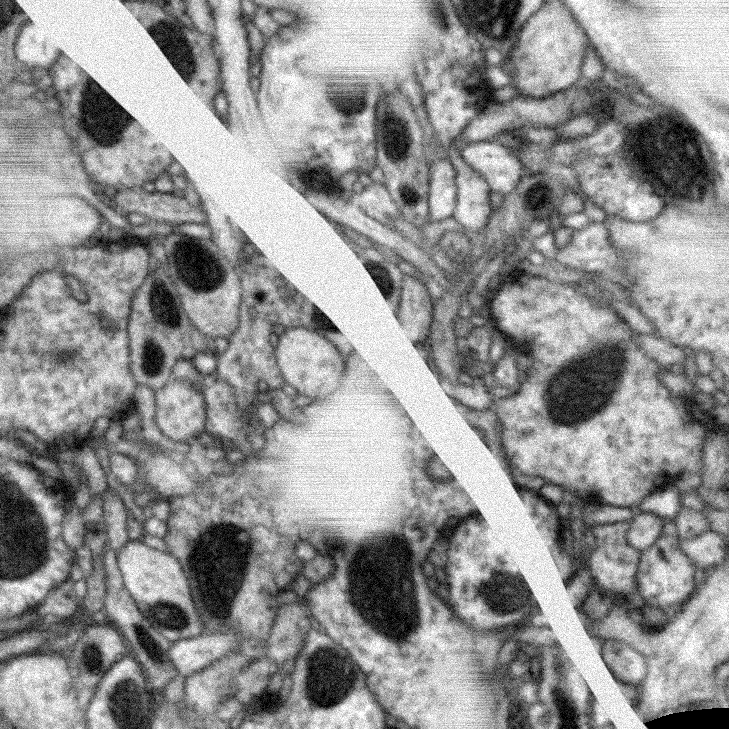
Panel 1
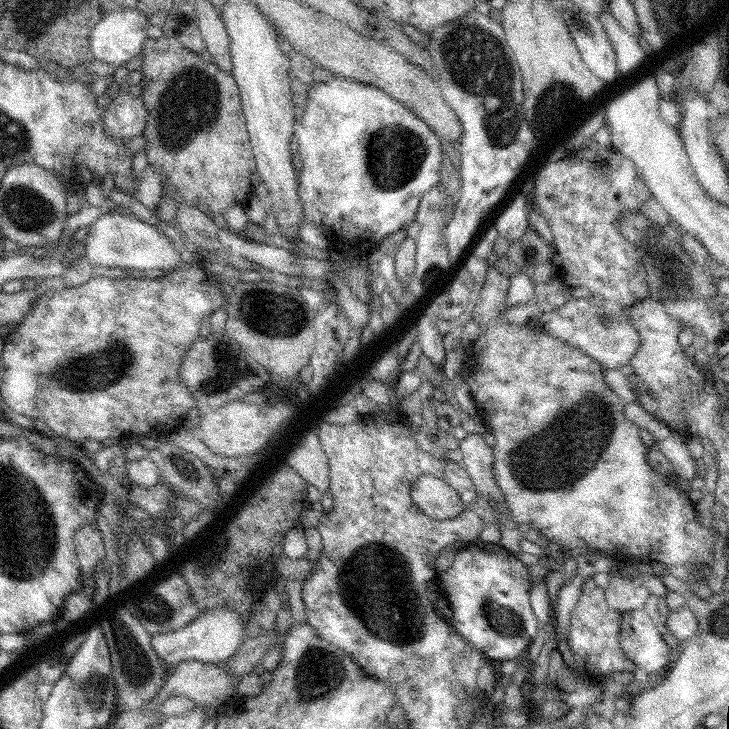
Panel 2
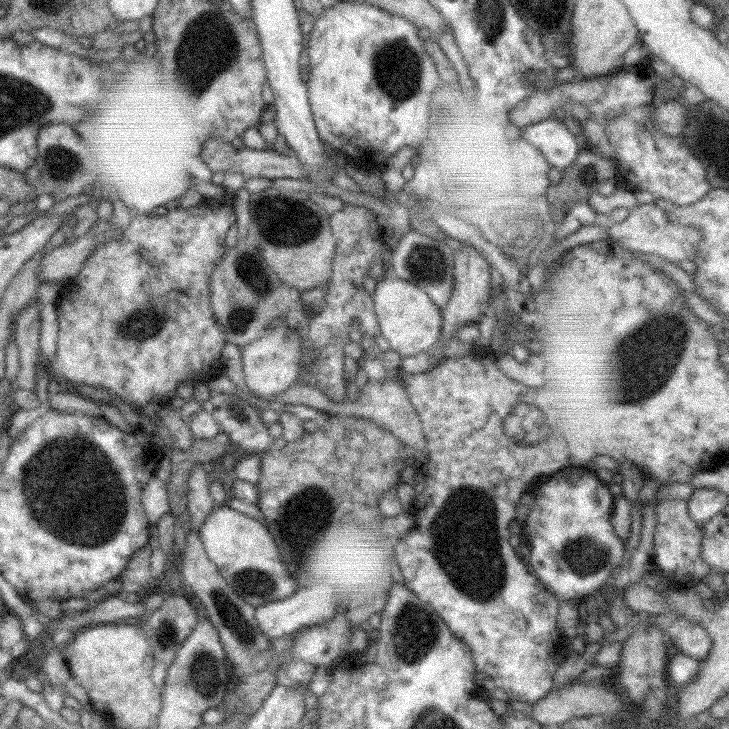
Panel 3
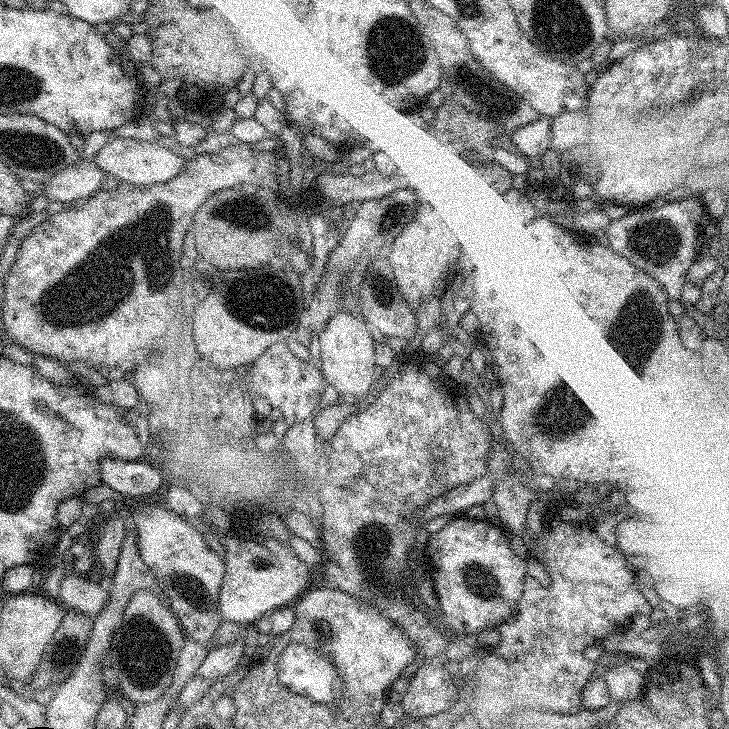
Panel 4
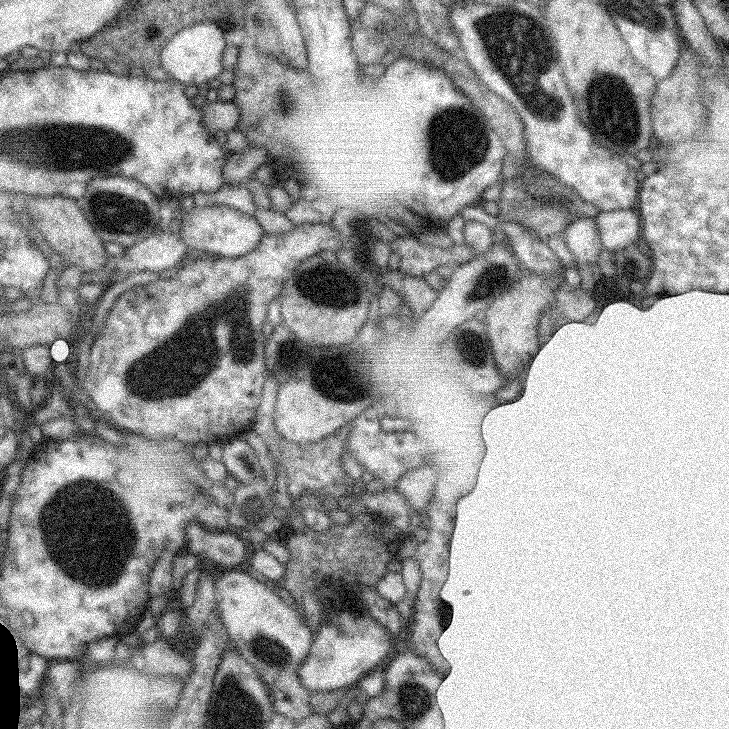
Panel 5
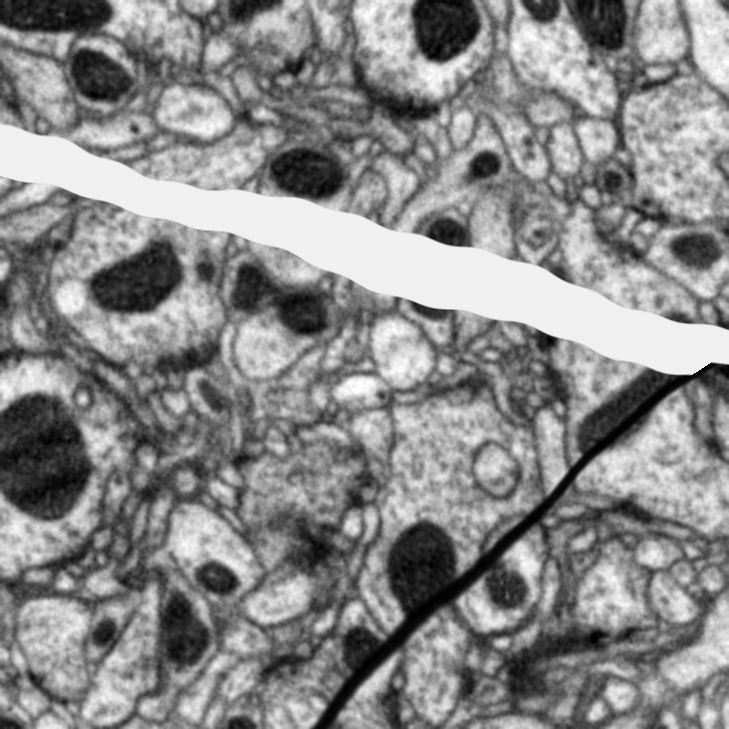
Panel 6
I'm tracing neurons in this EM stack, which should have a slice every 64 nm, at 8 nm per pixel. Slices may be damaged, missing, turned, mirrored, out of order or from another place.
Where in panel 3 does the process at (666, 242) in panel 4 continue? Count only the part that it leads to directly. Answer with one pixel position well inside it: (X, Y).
(647, 230)

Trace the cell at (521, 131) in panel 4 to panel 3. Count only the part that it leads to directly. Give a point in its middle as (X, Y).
(530, 168)

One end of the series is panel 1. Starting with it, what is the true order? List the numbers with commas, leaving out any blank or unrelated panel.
1, 3, 2, 6, 5, 4

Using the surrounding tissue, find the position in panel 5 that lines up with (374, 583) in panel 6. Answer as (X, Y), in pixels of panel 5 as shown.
(419, 635)

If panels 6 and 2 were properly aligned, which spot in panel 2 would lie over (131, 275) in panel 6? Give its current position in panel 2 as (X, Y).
(82, 363)

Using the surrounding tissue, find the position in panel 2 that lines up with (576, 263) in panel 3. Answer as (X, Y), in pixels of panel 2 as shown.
(500, 345)

